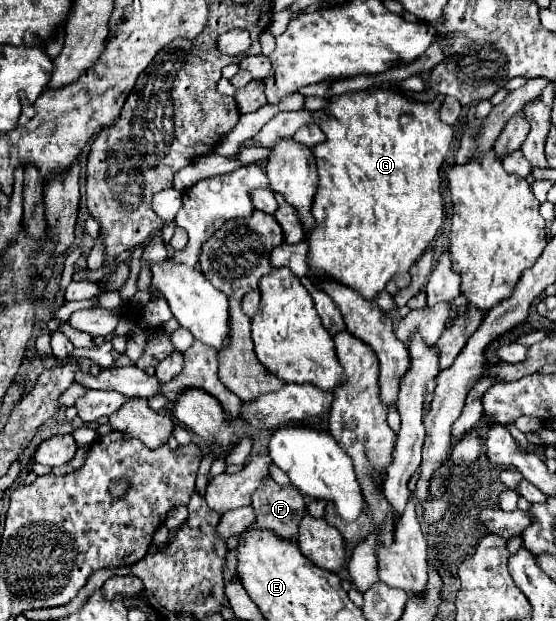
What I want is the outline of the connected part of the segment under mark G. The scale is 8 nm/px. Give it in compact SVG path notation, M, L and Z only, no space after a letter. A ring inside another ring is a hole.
M396 89L356 91L330 99L324 111L330 111L334 119L320 127L328 141L312 149L320 179L310 209L314 227L306 235L310 245L308 277L314 289L324 291L322 283L330 279L374 301L386 283L398 273L408 273L434 241L444 217L438 169L452 143L452 125L438 119L440 103L442 97L432 103L412 103L396 95Z

